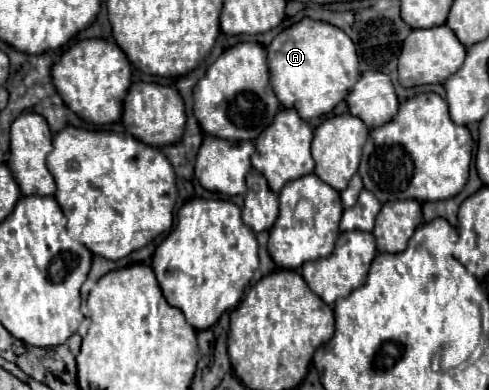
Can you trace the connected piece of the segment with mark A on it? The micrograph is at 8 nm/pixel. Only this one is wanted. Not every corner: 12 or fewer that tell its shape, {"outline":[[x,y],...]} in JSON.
{"outline":[[304,17],[266,47],[270,83],[308,121],[358,81],[352,39]]}

